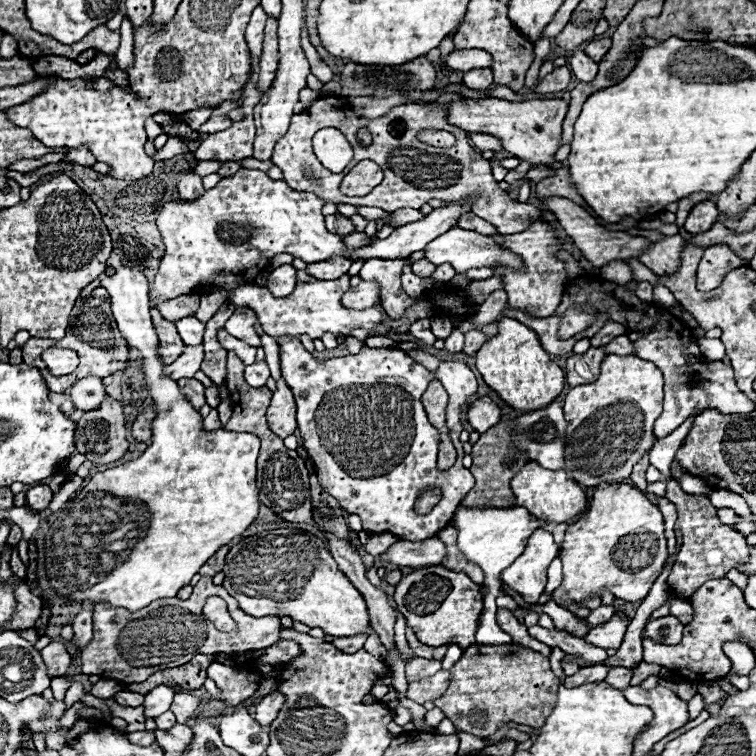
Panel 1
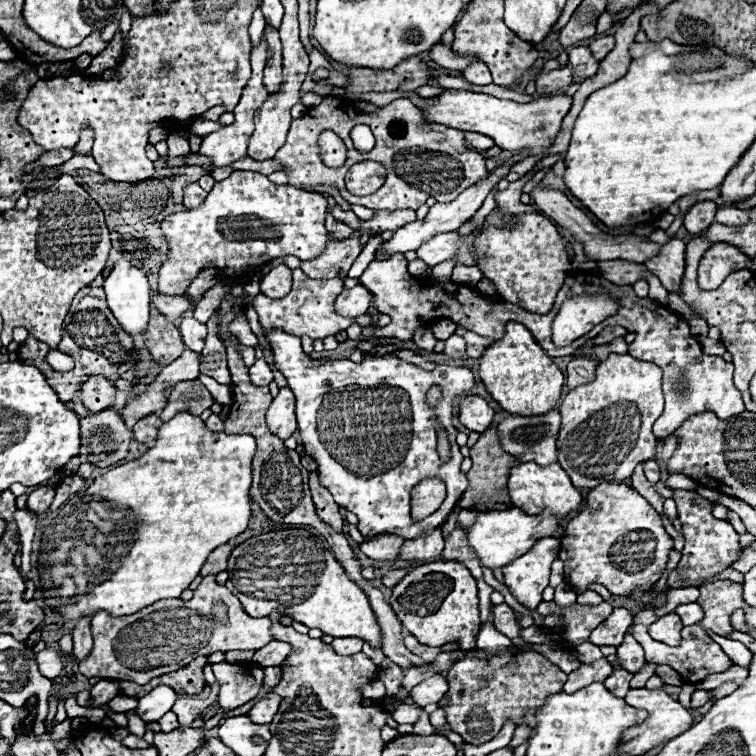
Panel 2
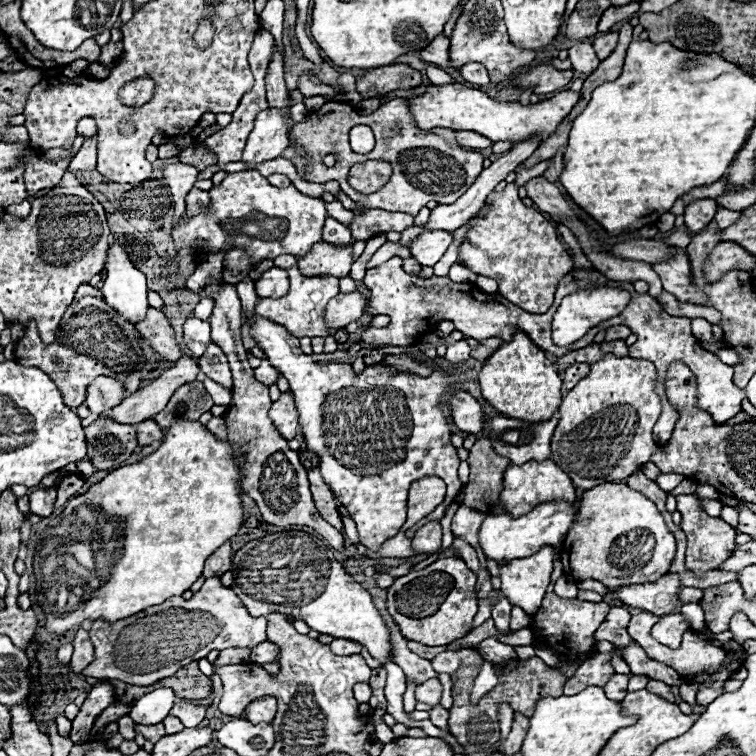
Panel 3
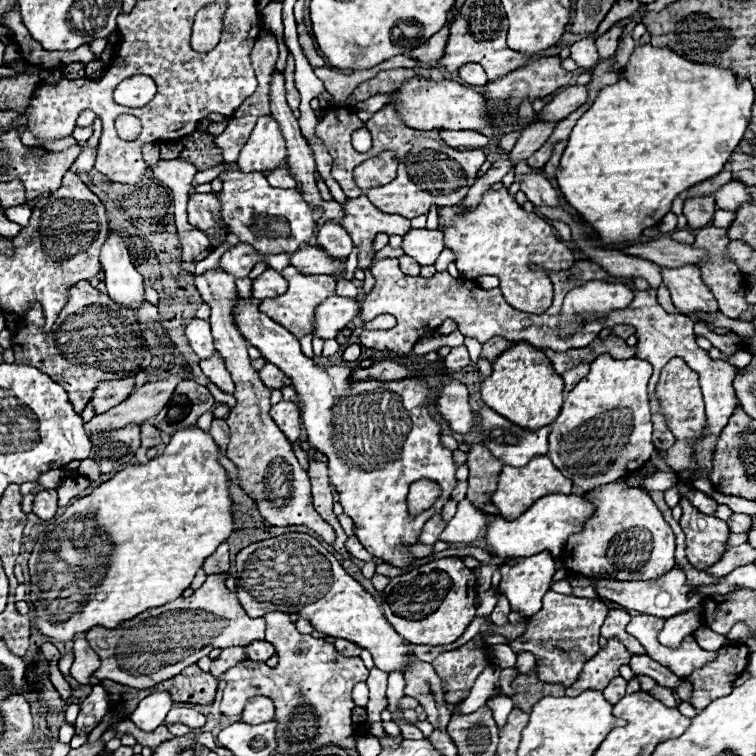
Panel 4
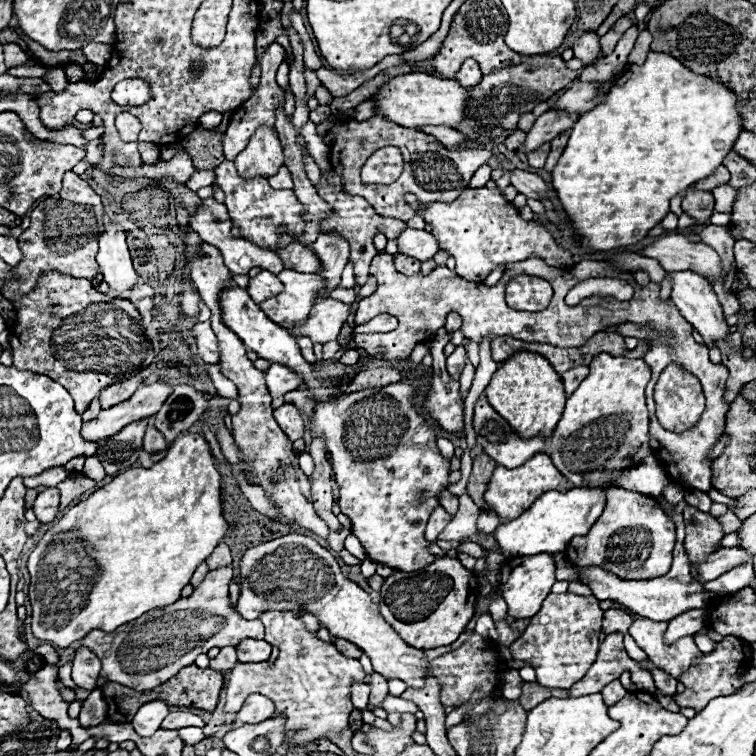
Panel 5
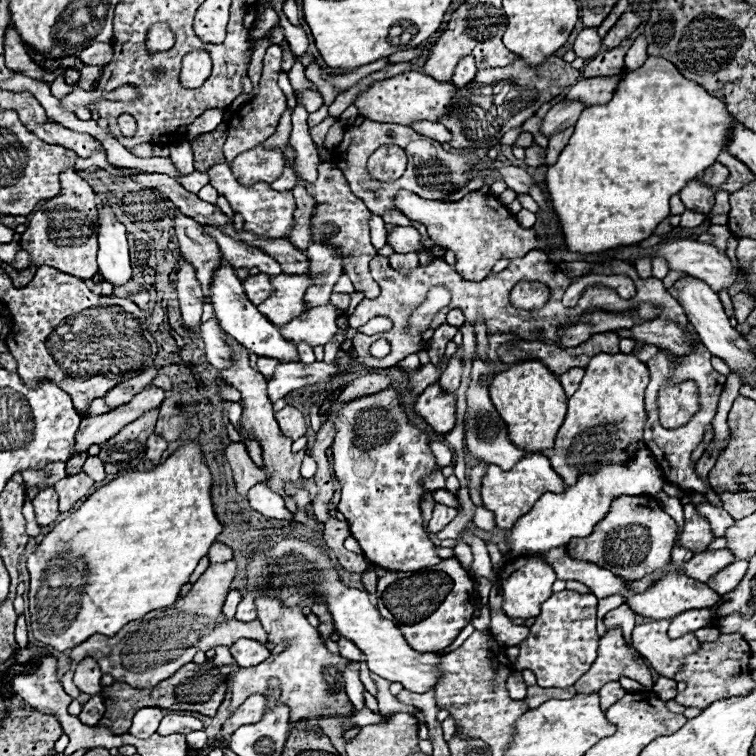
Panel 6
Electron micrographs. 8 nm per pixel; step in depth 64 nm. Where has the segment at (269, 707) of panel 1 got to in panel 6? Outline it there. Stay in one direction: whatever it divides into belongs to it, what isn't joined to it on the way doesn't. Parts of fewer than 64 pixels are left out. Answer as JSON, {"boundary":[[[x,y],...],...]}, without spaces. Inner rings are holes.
{"boundary":[[[252,694],[242,706],[238,706],[232,716],[222,724],[224,736],[234,734],[242,724],[254,724],[262,718],[262,710],[266,706],[266,698],[262,694]]]}

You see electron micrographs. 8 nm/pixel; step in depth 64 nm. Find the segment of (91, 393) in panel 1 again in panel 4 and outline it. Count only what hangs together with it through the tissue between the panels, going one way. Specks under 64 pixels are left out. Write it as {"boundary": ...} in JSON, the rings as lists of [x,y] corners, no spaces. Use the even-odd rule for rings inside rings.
{"boundary":[[[134,378],[100,382],[98,388],[94,390],[94,398],[90,400],[90,404],[94,404],[96,414],[102,414],[102,410],[110,410],[110,406],[116,406],[118,402],[122,402],[122,398],[128,398],[132,392],[134,392]]]}

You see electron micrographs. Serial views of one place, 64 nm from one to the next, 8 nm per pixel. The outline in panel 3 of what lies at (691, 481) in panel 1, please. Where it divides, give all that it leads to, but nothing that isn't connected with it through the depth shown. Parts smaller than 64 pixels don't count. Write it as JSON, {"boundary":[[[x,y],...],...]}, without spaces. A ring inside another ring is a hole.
{"boundary":[[[660,474],[660,476],[656,478],[656,484],[658,484],[664,492],[670,492],[670,490],[674,490],[682,480],[684,480],[682,474]]]}

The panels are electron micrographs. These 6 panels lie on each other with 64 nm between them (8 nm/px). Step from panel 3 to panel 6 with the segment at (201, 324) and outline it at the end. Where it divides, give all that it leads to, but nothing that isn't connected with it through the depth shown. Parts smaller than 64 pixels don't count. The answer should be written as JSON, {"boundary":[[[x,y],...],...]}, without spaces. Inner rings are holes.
{"boundary":[[[210,318],[208,322],[202,324],[200,328],[202,334],[202,342],[204,342],[204,354],[208,358],[208,362],[218,368],[224,370],[230,364],[230,346],[226,346],[226,338],[224,332],[220,328],[220,322],[216,318]]]}

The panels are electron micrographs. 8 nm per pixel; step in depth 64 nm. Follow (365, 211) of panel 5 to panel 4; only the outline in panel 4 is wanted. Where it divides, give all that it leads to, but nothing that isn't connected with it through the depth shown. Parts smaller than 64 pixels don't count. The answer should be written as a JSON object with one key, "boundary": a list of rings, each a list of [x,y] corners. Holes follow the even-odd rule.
{"boundary":[[[366,196],[354,198],[354,200],[348,198],[340,206],[346,210],[346,216],[340,218],[340,220],[332,220],[332,222],[338,222],[340,226],[346,226],[346,232],[350,234],[354,246],[358,248],[358,268],[360,270],[368,270],[368,266],[370,266],[370,262],[372,262],[374,254],[376,254],[372,250],[372,240],[374,240],[376,234],[388,234],[388,236],[398,234],[398,236],[404,236],[406,230],[410,230],[410,220],[406,220],[406,218],[402,218],[398,214],[382,214],[378,208],[370,206],[370,202],[368,202]]]}

